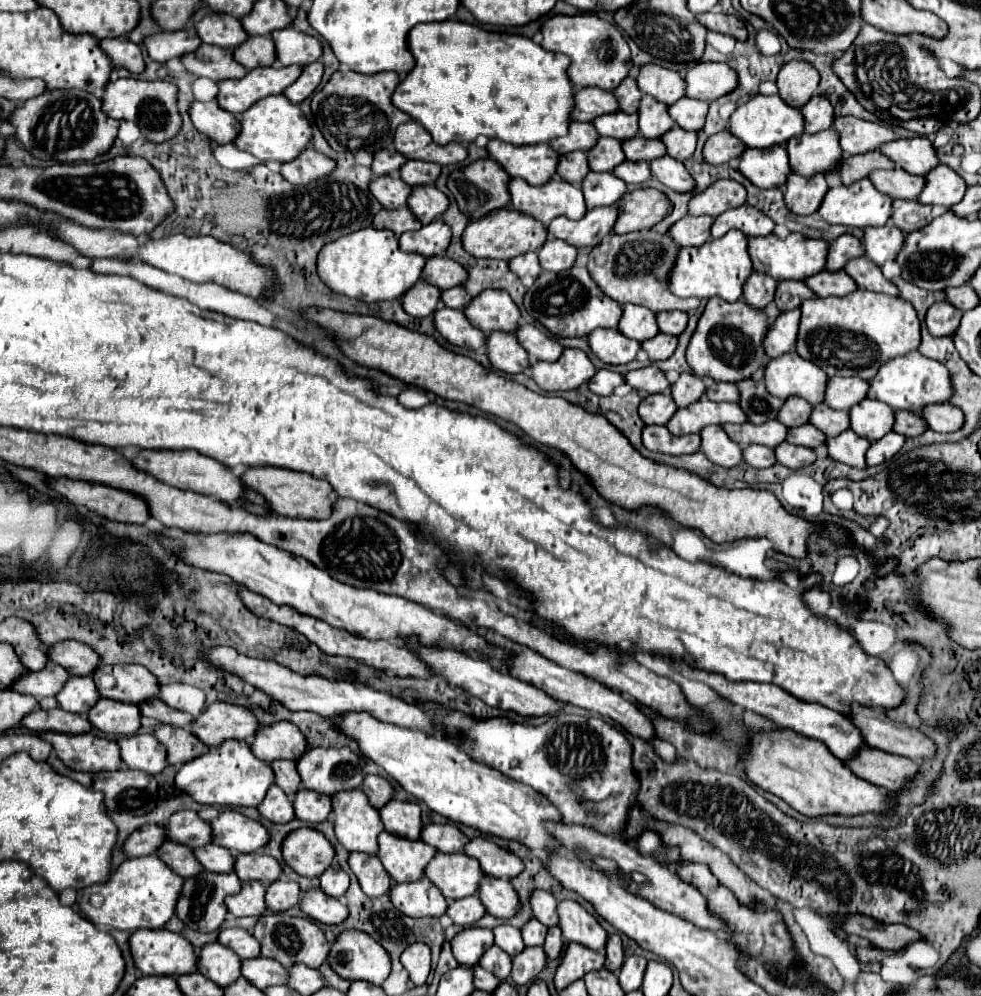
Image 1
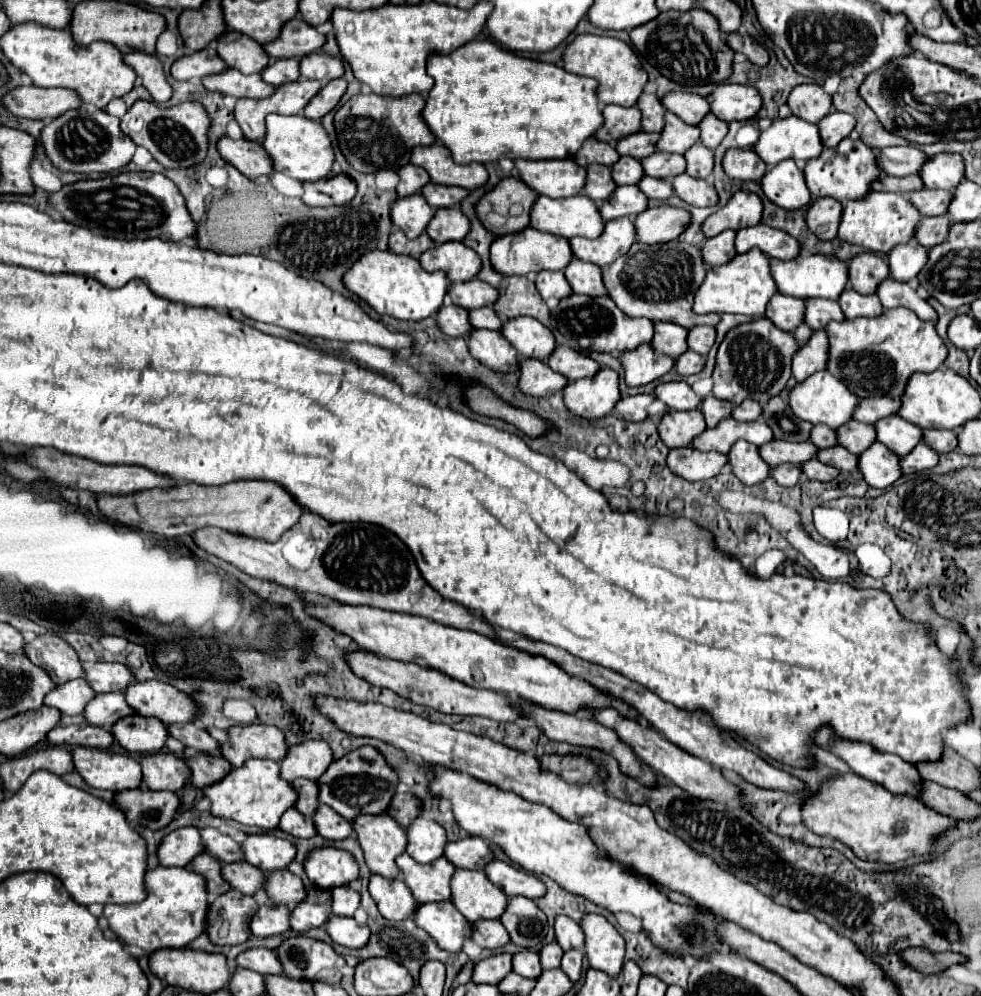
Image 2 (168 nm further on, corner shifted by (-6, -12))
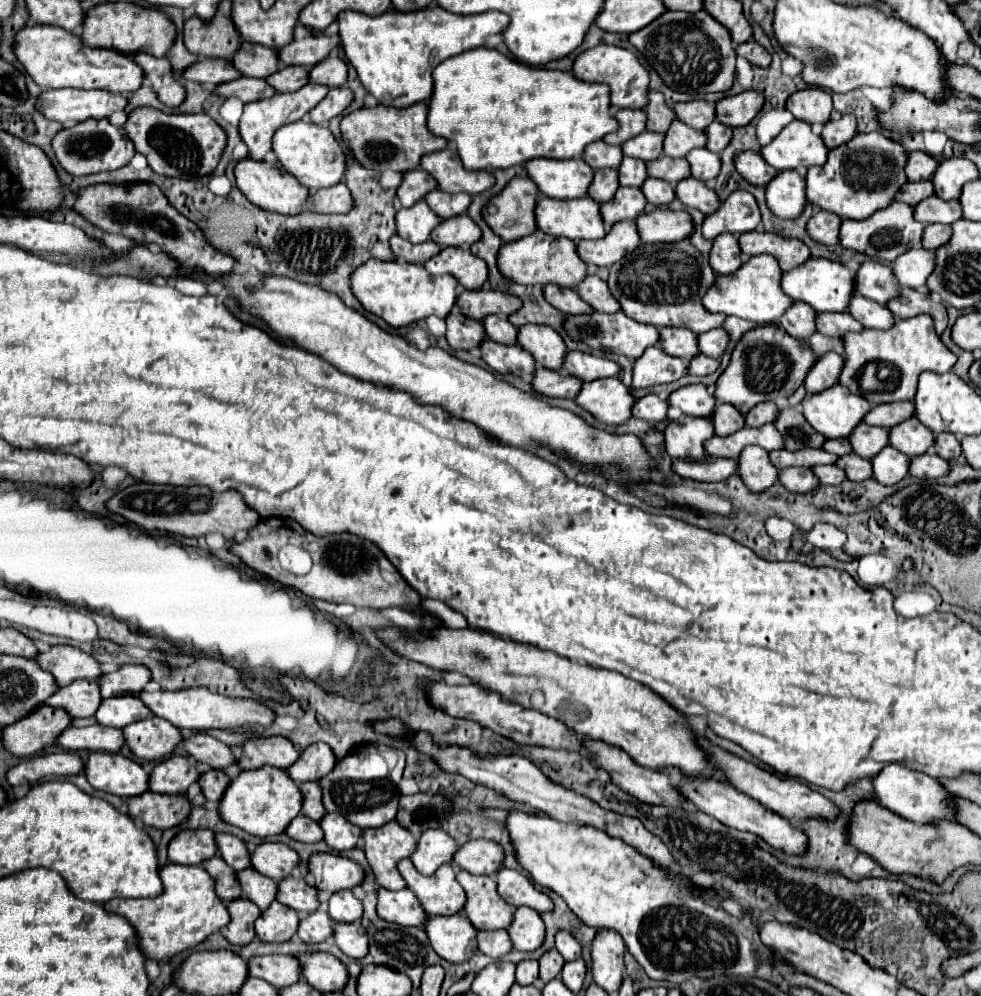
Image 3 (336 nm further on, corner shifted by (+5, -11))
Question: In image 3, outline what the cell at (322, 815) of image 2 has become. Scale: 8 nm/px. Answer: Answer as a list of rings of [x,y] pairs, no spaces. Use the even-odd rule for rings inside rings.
[[[324,814],[324,818],[320,820],[320,828],[324,830],[324,842],[334,850],[350,850],[360,842],[362,828],[350,824],[340,814]]]

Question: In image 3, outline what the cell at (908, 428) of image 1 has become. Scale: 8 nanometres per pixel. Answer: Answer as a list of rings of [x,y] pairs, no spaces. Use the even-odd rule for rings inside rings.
[[[938,434],[936,436],[936,446],[934,446],[934,452],[944,458],[944,460],[952,460],[952,458],[958,458],[962,454],[962,448],[960,448],[960,440],[954,436],[954,434]]]

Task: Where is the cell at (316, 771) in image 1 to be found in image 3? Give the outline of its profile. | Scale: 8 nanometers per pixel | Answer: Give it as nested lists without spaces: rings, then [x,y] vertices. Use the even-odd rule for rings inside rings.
[[[364,744],[336,762],[330,774],[320,778],[326,812],[336,812],[360,828],[380,828],[396,818],[398,782],[404,770],[404,752],[386,744]]]

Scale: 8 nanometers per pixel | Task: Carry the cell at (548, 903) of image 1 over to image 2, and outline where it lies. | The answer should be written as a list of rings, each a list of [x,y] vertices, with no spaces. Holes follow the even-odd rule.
[[[565,915],[555,919],[555,937],[557,937],[557,943],[563,947],[563,951],[579,949],[585,943],[585,935],[583,935],[581,925]]]

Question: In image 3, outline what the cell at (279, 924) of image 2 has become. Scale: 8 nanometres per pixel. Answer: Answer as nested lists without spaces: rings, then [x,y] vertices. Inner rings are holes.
[[[272,902],[272,906],[268,906],[268,910],[262,910],[260,918],[256,918],[254,922],[256,936],[264,942],[290,940],[296,934],[296,928],[298,928],[296,910],[280,902]]]

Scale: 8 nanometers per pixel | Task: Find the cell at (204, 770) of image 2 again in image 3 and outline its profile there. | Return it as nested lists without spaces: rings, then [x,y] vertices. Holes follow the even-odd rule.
[[[214,768],[208,770],[208,772],[204,772],[198,778],[198,784],[202,788],[202,794],[204,794],[204,798],[208,802],[218,802],[222,798],[222,794],[224,794],[228,782],[230,782],[230,778],[222,770],[214,770]]]

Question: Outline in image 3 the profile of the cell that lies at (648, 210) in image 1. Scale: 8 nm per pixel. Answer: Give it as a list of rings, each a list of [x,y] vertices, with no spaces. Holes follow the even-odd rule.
[[[654,210],[650,214],[640,214],[636,218],[636,228],[642,242],[676,242],[690,238],[694,224],[686,210]]]

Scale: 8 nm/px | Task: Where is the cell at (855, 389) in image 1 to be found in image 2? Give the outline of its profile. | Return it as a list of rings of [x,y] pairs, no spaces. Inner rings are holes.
[[[887,397],[861,399],[859,411],[855,411],[855,419],[861,423],[877,423],[879,419],[895,415],[899,407],[901,407],[899,399],[887,399]]]

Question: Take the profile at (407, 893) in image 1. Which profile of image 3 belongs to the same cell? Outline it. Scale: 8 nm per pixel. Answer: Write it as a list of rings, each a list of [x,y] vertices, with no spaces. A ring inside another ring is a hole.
[[[464,912],[448,918],[428,916],[424,930],[436,954],[448,962],[464,962],[476,952],[476,928]]]

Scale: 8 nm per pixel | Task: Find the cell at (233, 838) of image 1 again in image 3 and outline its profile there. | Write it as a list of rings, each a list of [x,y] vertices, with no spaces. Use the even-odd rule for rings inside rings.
[[[262,842],[252,850],[250,862],[252,868],[258,870],[260,874],[272,880],[282,880],[300,862],[300,858],[290,846],[282,842]]]

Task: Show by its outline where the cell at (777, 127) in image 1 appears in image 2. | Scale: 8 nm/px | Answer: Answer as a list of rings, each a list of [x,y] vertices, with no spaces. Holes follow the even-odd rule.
[[[791,115],[787,119],[775,119],[769,129],[761,131],[753,149],[769,167],[773,167],[785,159],[795,159],[797,163],[817,159],[825,147],[817,125]]]

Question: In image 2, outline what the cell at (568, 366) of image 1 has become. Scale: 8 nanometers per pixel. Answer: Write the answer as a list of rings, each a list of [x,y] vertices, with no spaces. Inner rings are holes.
[[[605,367],[595,375],[595,379],[579,379],[569,383],[563,389],[565,405],[579,417],[599,419],[611,415],[617,401],[621,399],[619,391],[619,373]]]

